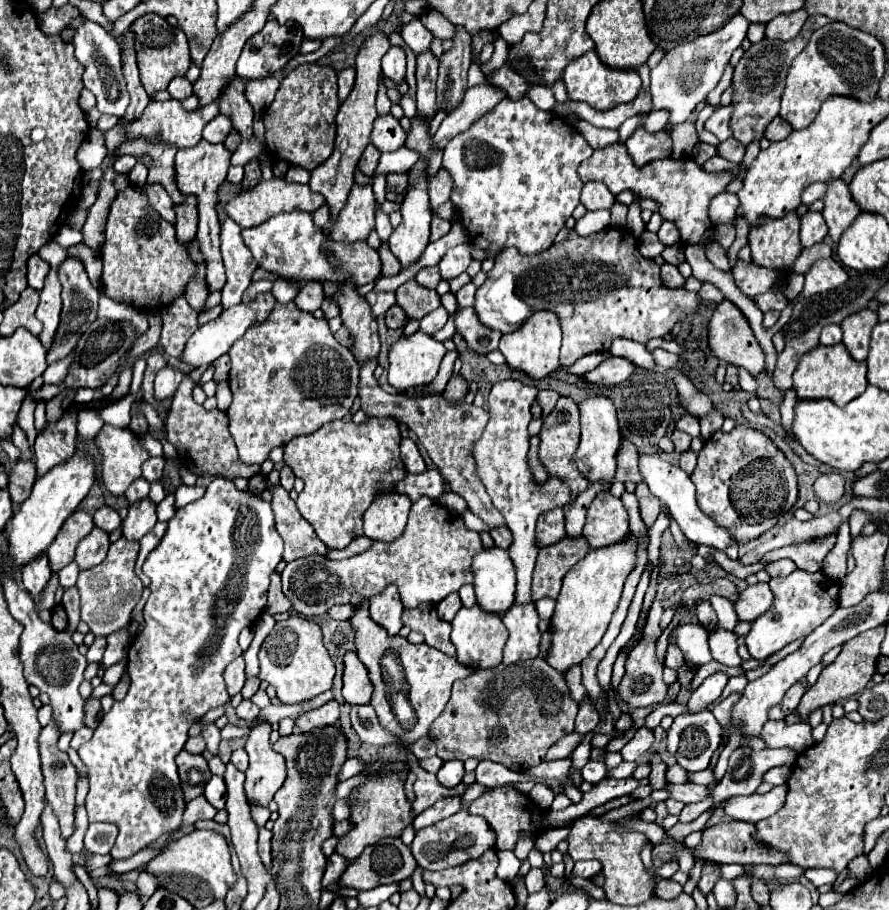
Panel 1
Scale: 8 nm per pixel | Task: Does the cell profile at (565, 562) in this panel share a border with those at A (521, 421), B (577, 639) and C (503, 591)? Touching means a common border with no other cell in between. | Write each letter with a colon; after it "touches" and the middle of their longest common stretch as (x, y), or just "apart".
A: touches (532, 576)
B: touches (567, 571)
C: apart

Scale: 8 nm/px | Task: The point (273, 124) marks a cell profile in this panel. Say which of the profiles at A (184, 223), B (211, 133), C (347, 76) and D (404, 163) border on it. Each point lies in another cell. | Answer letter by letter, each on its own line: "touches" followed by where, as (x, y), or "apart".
A: apart
B: apart
C: touches (336, 89)
D: apart

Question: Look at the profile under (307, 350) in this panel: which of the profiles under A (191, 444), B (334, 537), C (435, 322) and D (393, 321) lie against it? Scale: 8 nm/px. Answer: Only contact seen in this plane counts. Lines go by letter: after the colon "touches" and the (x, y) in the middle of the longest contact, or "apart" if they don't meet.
A: touches (235, 444)
B: touches (311, 432)
C: apart
D: apart

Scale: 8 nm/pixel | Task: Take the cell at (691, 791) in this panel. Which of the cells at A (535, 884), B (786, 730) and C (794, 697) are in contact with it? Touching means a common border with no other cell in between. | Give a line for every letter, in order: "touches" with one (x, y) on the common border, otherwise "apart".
A: apart
B: apart
C: apart

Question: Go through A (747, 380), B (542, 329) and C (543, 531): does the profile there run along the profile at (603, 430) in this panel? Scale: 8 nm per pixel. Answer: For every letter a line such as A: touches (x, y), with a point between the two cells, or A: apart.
A: apart
B: apart
C: apart

